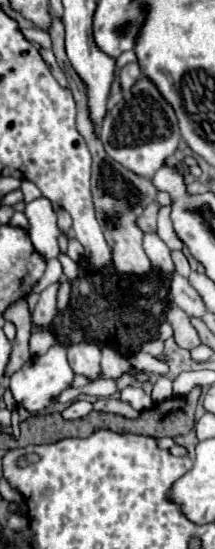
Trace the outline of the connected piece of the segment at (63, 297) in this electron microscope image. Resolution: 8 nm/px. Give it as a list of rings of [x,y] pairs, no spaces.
[[[66,278],[60,280],[60,288],[58,288],[58,308],[66,308],[70,300],[70,282]]]

